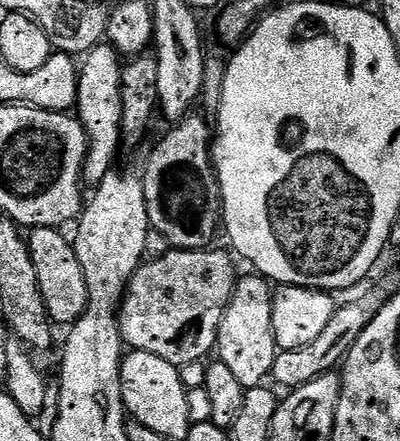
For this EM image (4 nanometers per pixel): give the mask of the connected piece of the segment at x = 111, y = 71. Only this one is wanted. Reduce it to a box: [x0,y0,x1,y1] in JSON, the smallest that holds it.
[74,42,122,190]

